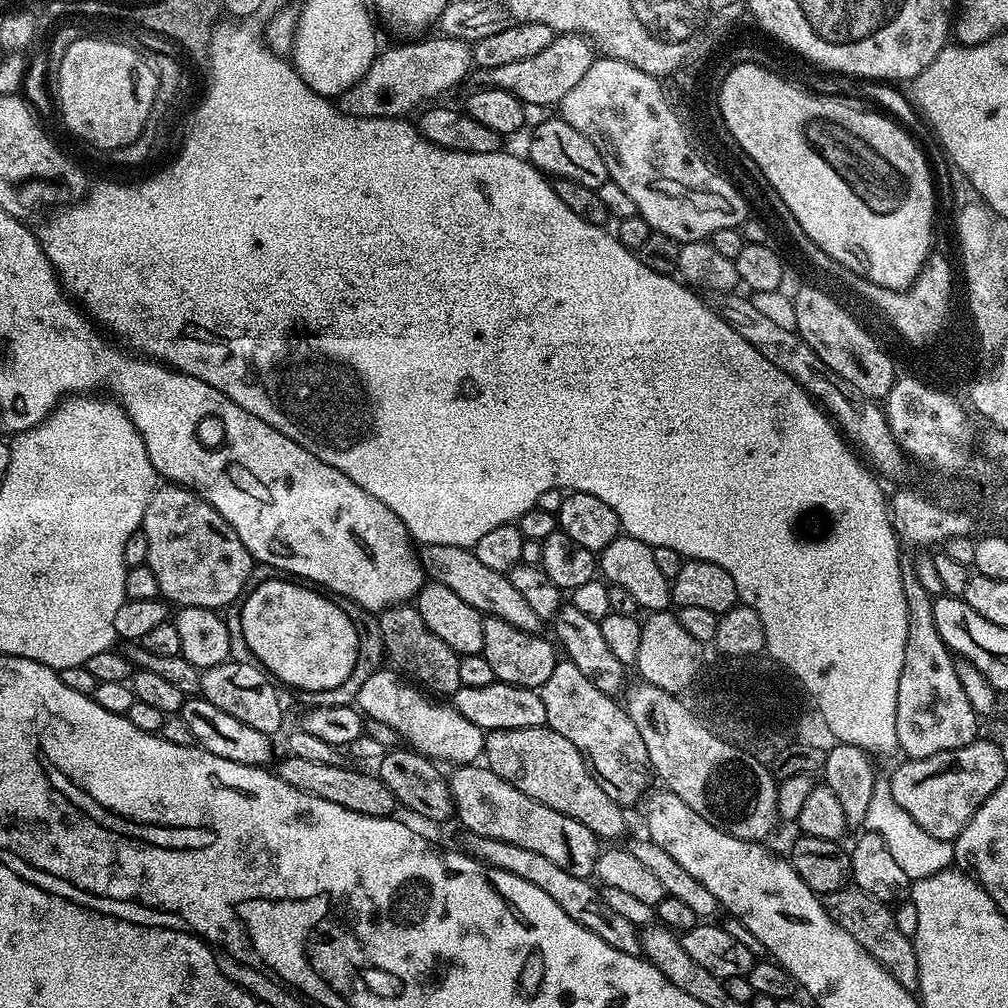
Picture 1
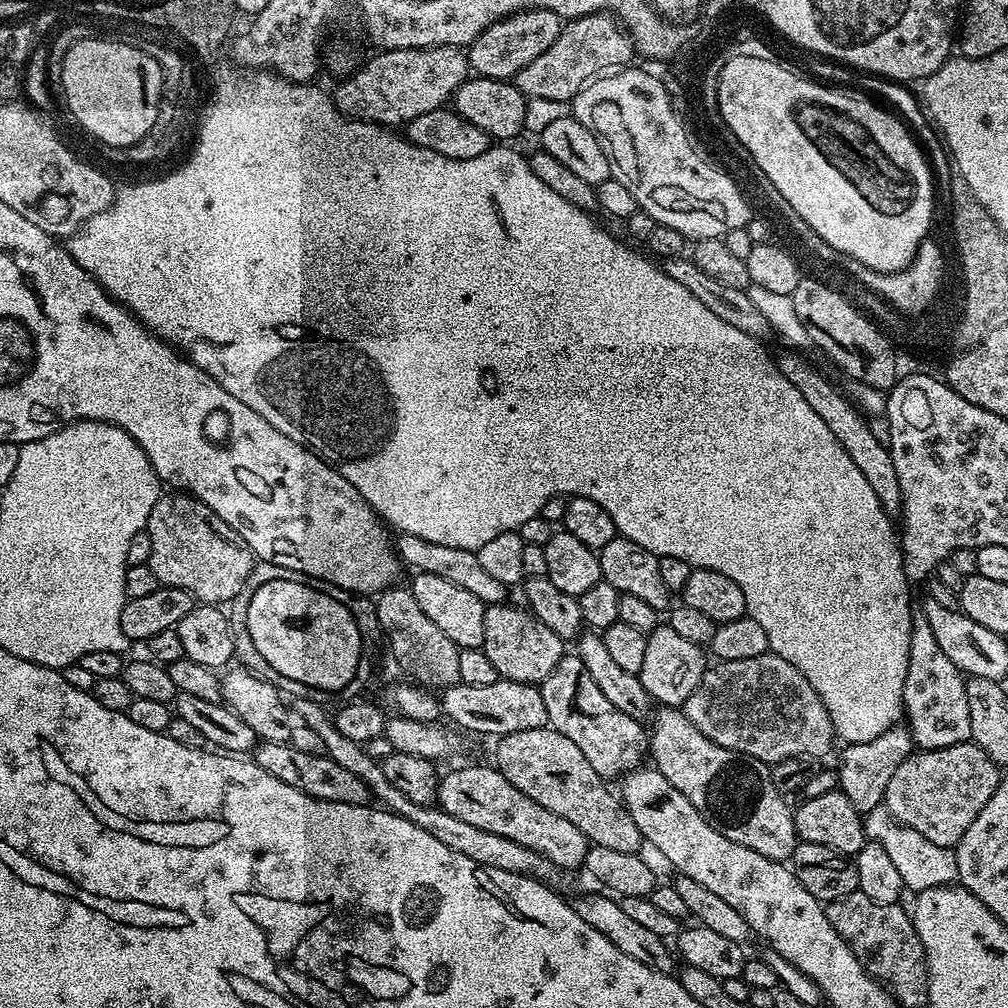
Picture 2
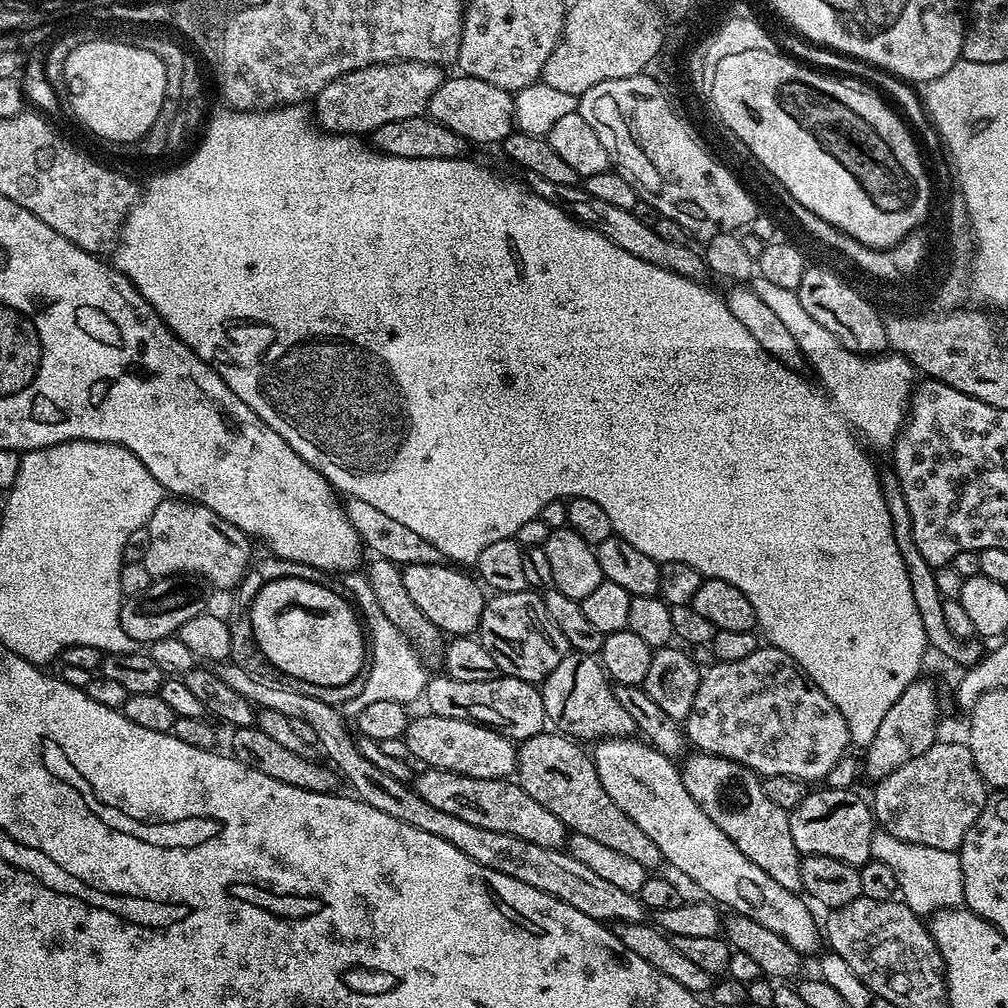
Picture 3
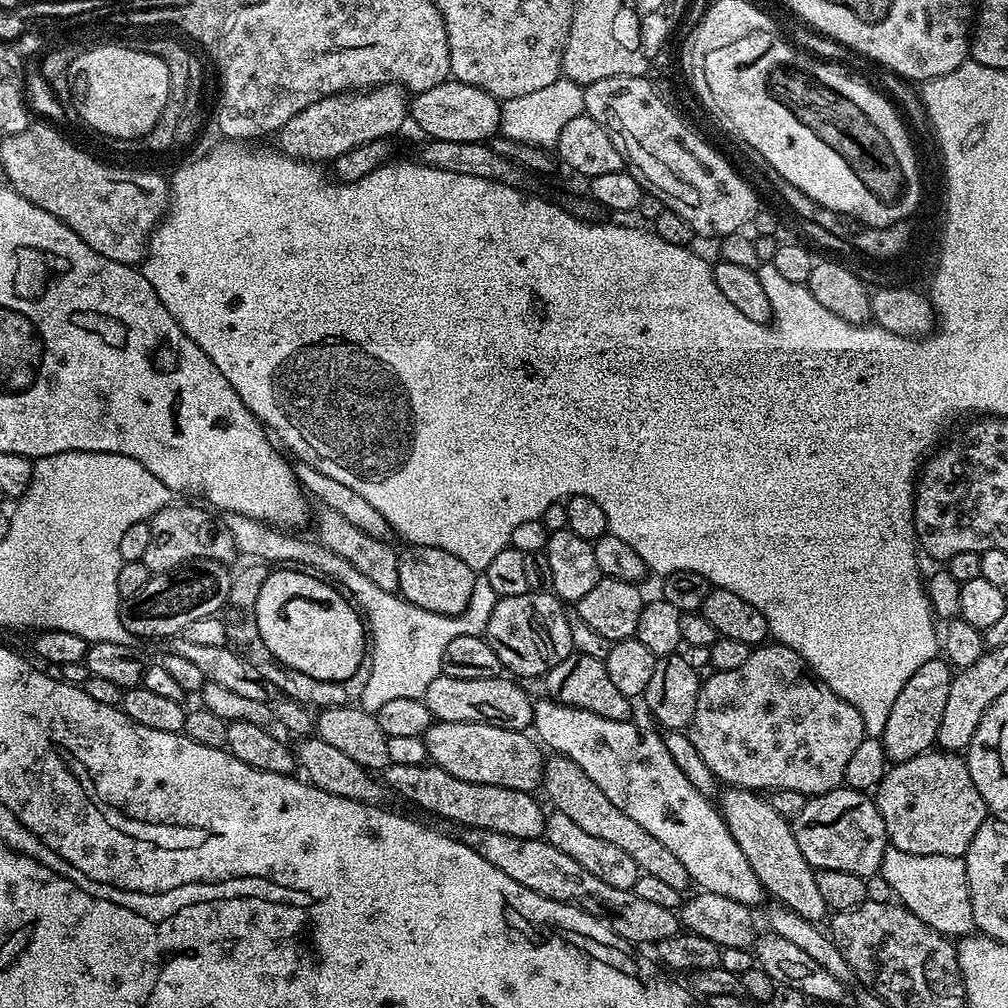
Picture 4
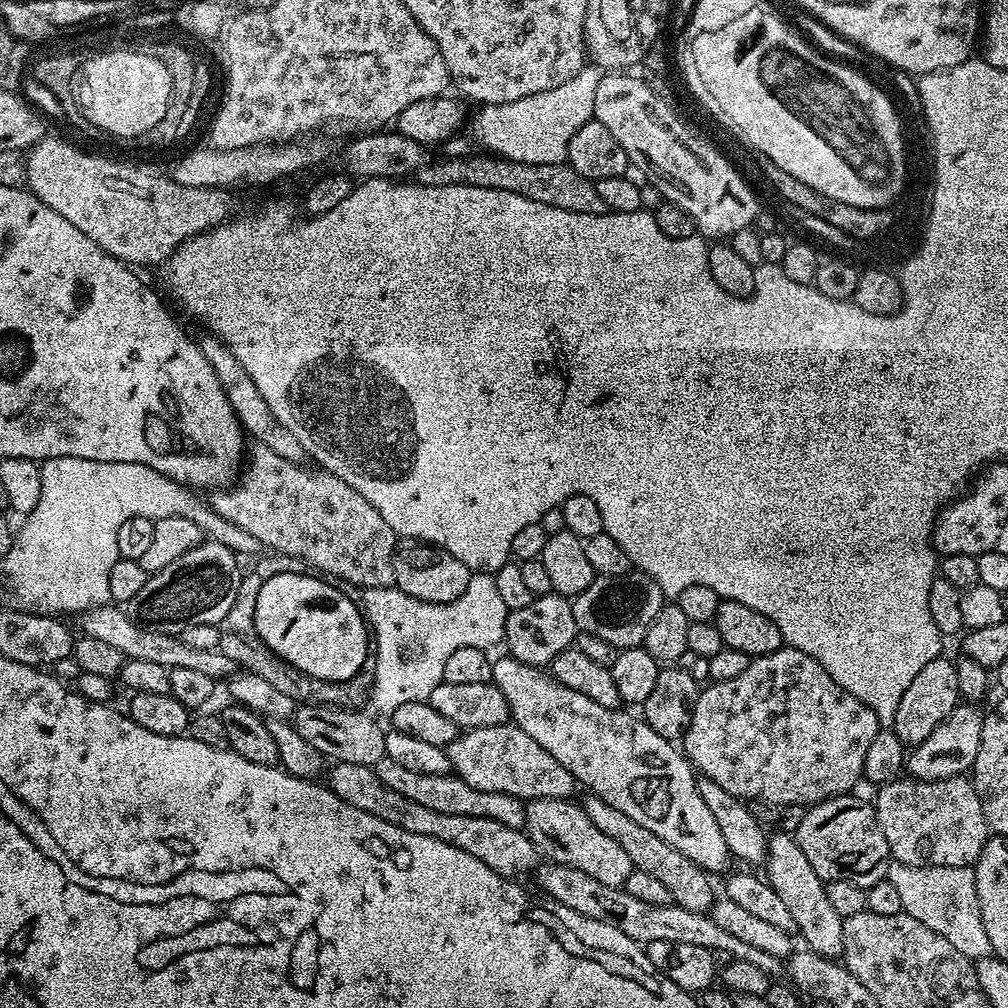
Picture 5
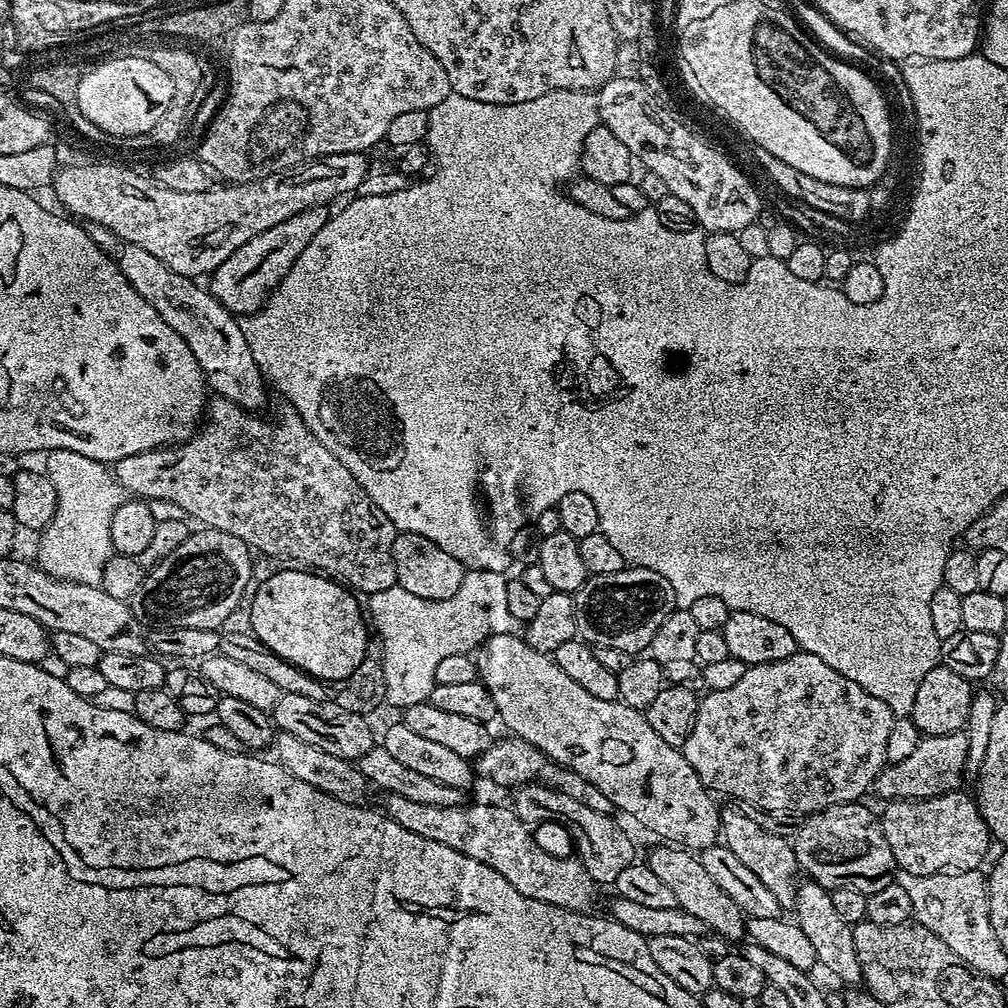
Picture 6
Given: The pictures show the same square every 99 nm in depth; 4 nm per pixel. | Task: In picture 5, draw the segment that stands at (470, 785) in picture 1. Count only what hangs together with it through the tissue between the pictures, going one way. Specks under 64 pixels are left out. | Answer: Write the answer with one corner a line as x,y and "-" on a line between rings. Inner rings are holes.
384,756
375,766
378,778
390,786
390,790
398,790
398,794
406,794
413,802
426,806
429,810
438,810
438,814
466,814
470,818
494,818
511,828
520,828
524,822
524,804
515,796
507,796
501,792
479,792
474,786
467,784
462,777
455,774
417,774
414,770
406,770
406,766
398,766
394,758

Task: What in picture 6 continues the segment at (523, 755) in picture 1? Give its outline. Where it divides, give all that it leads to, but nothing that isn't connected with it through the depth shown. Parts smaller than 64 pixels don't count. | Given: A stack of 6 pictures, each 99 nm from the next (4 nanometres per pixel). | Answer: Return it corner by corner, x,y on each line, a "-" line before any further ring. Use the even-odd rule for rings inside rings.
660,846
646,857
650,870
662,883
674,893
676,907
686,910
686,914
694,914
700,919
709,933
723,938
725,941
743,941
746,936
746,917
742,909
706,874
699,855
679,846

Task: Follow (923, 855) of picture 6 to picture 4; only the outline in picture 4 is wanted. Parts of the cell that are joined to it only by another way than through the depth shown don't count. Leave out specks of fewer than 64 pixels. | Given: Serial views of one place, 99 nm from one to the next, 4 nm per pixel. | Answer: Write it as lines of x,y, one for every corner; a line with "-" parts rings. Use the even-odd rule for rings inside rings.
929,750
921,756
893,763
875,789
874,801
885,823
889,845
914,855
963,857
970,842
974,842
974,834
978,834
978,826
982,826
990,812
982,794
978,794
978,786
974,786
974,778
970,778
967,759
947,750

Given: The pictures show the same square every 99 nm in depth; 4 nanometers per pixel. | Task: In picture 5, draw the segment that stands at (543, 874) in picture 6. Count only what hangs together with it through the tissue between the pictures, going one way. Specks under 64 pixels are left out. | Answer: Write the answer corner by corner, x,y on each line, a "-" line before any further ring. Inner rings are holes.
342,761
333,763
331,768
327,773
327,776
329,775
326,780
327,787
331,788
338,798
342,798
342,802
346,802
350,806
358,806
358,810
366,810
370,814
374,814
374,818
382,818
382,822
390,822
402,830
410,830
410,834
426,834
430,838
438,838
450,846
454,846
458,850
466,850
466,854
478,858
478,862
486,862
486,866
490,866
490,870
494,870
500,876
521,878
520,876
526,875
528,871
529,875
537,867
537,850
532,845
532,839
520,828
511,828
494,818
470,818
466,814
438,814
438,810
429,810
428,807
413,802
411,798
406,798
406,794
398,794
398,790
390,790
390,786
386,786
386,782
382,782
382,778
378,778
375,767
351,765
350,762

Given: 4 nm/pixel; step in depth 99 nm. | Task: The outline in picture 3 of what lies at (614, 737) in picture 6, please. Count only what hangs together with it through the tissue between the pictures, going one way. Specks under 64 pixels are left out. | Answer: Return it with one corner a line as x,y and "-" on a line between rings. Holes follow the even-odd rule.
604,738
597,744
600,745
597,746
596,752
591,753
592,763
598,770
598,778
606,794
610,794
610,798
614,798
614,802
634,821
638,830
642,830
642,834
647,834
650,842
658,846
661,857
667,863
669,860
682,875
689,876
705,892
701,893
709,901
725,909
732,908
728,910
735,915
754,918
754,922
766,926
766,930
774,930
778,938
786,938
786,942
790,942
790,946
794,946
794,950
801,954
808,954
822,944
822,932
818,927
818,920
816,924
811,910
808,909
809,901
803,895
784,889
774,878
766,874
765,870
760,869
738,850
738,846
706,816
699,808
698,802
687,792
681,780
681,769
675,768
672,765
675,763
669,757
663,756
651,744
640,738

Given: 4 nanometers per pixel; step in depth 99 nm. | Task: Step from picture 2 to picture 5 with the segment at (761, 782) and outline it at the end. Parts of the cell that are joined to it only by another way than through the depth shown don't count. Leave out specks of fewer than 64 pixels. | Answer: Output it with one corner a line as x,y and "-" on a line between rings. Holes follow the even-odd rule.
776,832
767,839
767,852
764,859
765,877
768,884
785,903
786,910
793,918
797,933
802,936
811,951
823,956
838,958
842,952
843,917
831,905
825,894
825,883
806,859
800,847
787,833

